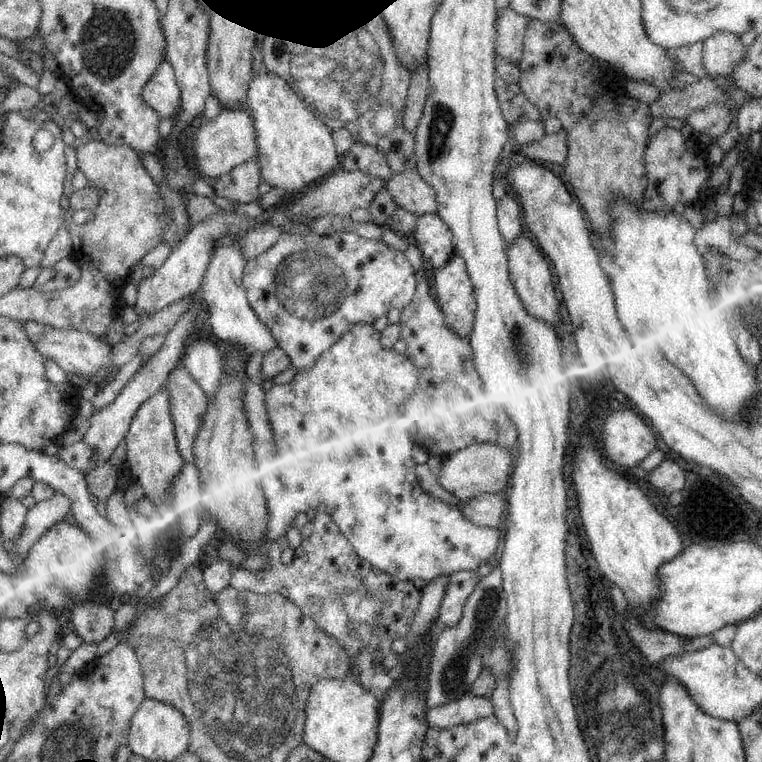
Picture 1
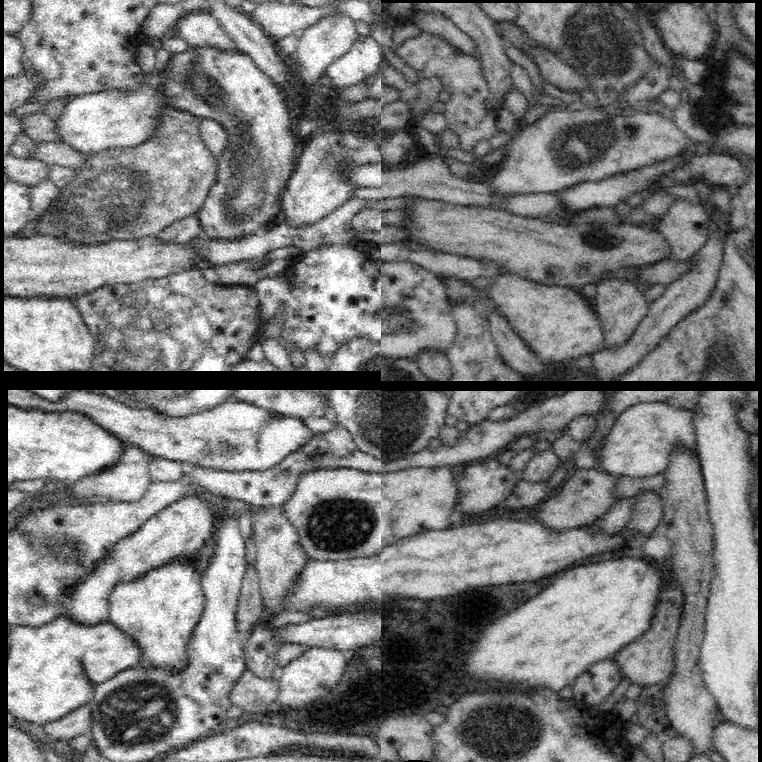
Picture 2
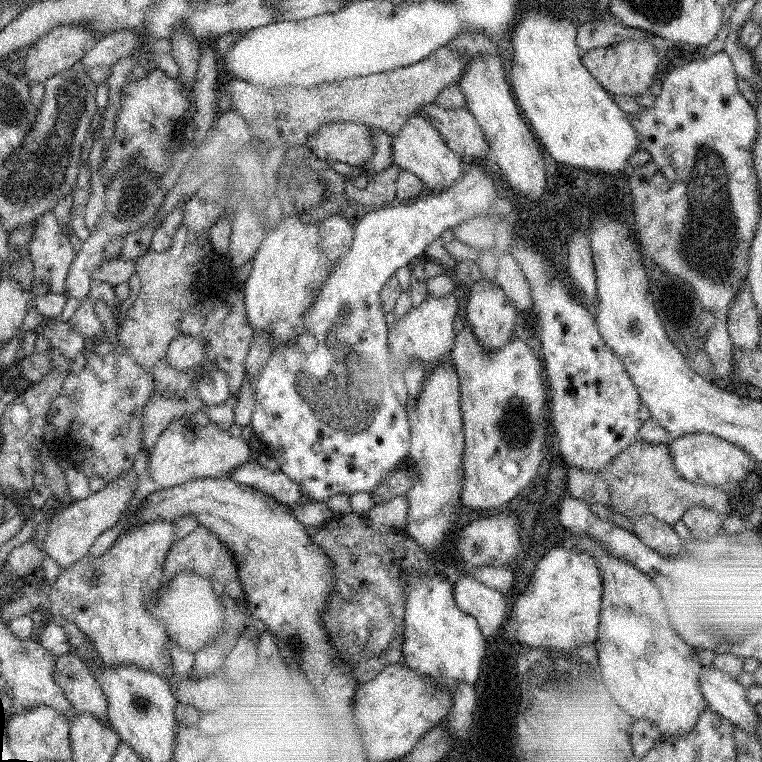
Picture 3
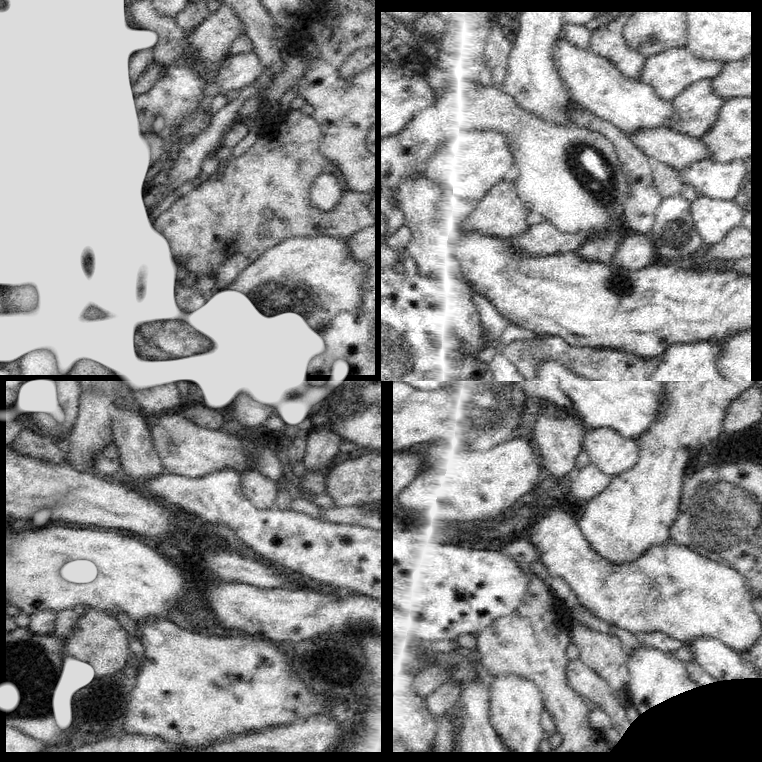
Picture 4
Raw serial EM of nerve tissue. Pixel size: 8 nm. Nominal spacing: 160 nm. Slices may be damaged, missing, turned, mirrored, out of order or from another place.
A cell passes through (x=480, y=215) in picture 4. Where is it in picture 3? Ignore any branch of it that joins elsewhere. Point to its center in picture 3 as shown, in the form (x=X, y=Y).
(x=202, y=552)

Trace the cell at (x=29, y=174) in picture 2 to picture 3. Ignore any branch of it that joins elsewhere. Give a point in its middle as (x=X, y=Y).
(x=208, y=696)

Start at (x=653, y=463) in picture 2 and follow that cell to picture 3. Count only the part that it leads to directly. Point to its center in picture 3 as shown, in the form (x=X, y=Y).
(x=417, y=147)

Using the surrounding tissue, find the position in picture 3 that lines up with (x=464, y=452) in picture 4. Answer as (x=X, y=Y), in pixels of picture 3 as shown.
(x=465, y=447)

